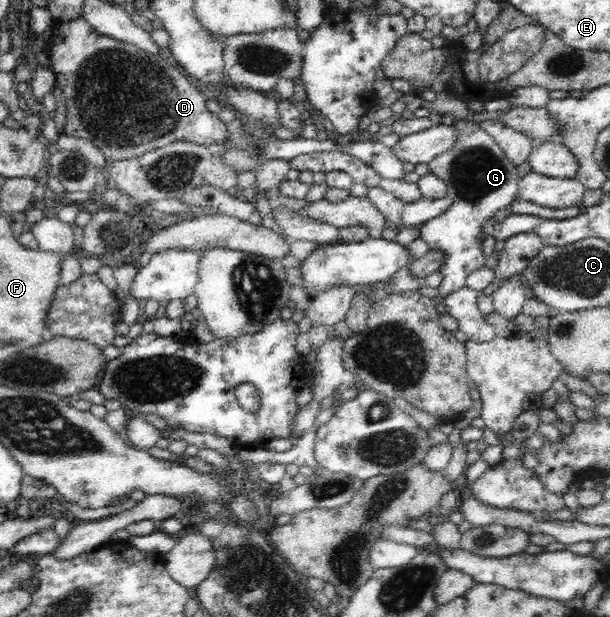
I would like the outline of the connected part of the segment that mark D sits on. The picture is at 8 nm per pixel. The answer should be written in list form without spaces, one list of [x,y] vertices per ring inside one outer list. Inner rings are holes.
[[[84,17],[76,20],[55,21],[54,38],[48,55],[52,61],[52,71],[66,97],[65,134],[82,140],[88,140],[104,152],[105,160],[128,160],[144,152],[166,146],[175,140],[194,142],[199,145],[212,146],[228,143],[230,149],[237,146],[227,140],[228,129],[219,116],[210,113],[206,100],[210,97],[192,82],[180,70],[172,53],[162,48],[162,55],[153,55],[117,40],[100,34],[94,29],[95,24]]]

